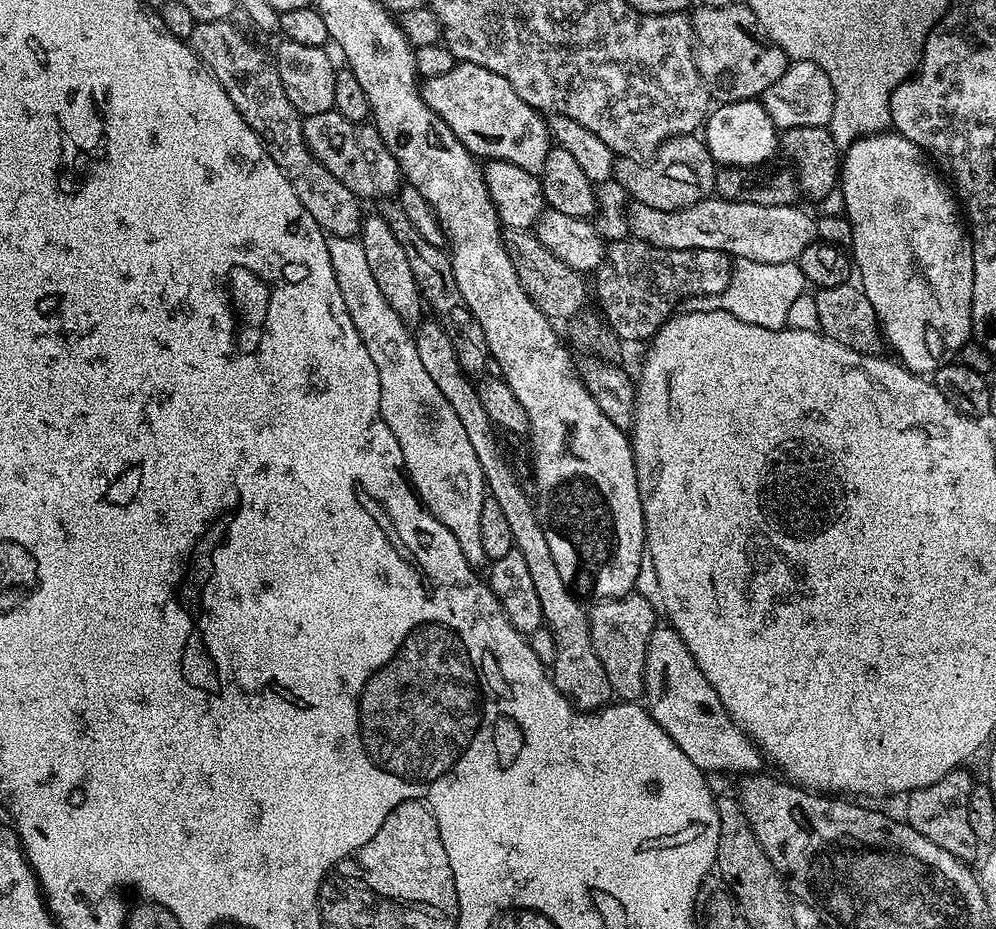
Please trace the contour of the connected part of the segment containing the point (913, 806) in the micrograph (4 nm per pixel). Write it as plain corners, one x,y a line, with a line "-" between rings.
963,767
954,769
950,774
938,778
925,788
919,788
913,792
907,793
908,816
906,822
918,834
930,838
934,846
942,846
942,850
950,850
959,860
972,862
977,859
976,847
978,841
970,826
970,810
968,809
968,799
974,787
974,779

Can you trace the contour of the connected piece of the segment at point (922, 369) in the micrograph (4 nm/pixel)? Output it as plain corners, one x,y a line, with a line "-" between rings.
892,130
861,137
847,148
842,156
838,190
844,195
843,215
848,216
848,224
852,227
850,256
854,261
854,268
858,276
860,272
858,284
863,288
866,298
870,300
870,306
874,308
876,323
880,329
880,335
884,338
885,345
896,351
894,356
899,363
917,374
931,374
937,372
944,364
953,363
959,357
962,346
969,343
972,336
972,291
974,290
972,237
957,193
950,187
949,181
929,163
925,153
918,145

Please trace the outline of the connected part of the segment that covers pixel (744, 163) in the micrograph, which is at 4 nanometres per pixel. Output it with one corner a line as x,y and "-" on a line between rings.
759,99
713,107
703,125
702,139
717,165
729,168
758,168
767,165
778,152
777,126

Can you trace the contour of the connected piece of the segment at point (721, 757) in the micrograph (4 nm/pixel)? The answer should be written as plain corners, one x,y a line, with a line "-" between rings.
657,626
646,646
644,671
646,707
654,722
678,742
678,750
694,762
705,774
740,772
756,774
761,771
762,753
754,741
741,730
731,714
722,706
722,698
706,682
706,674
698,670
698,662
686,650
686,642
670,626

